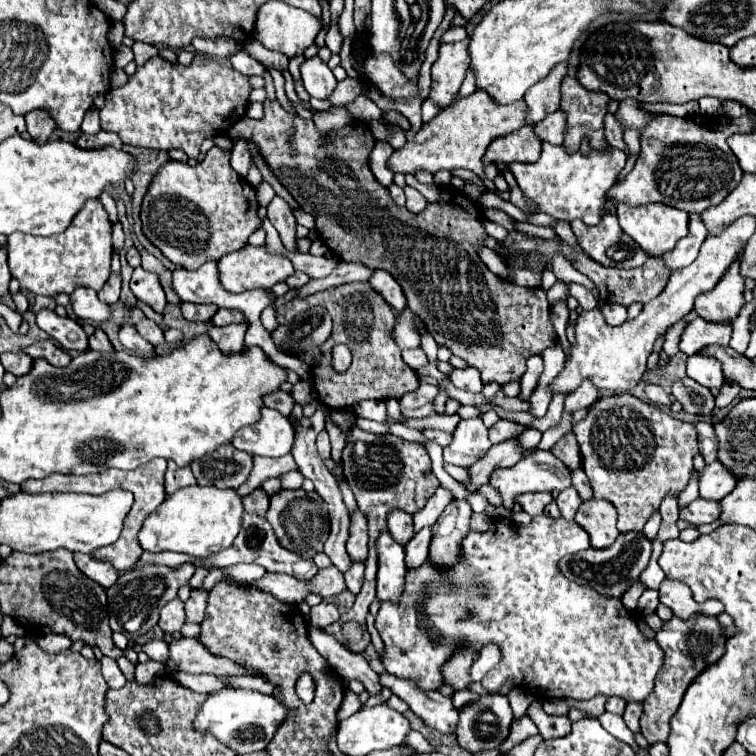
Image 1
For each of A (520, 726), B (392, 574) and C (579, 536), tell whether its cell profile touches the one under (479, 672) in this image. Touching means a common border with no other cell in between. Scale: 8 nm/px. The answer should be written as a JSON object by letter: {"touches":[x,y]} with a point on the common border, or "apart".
{"A":"apart","B":"apart","C":{"touches":[497,662]}}

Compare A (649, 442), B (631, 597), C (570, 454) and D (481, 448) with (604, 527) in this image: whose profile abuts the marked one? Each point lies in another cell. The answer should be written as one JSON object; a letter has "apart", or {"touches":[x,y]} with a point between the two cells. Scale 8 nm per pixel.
{"A":{"touches":[614,508]},"B":"apart","C":"apart","D":"apart"}

